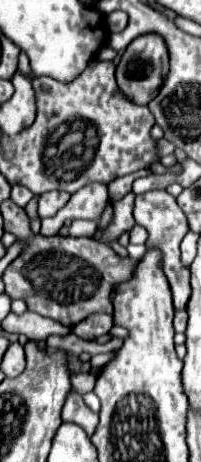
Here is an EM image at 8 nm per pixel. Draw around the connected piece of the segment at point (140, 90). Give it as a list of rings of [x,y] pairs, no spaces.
[[[153,32],[143,34],[143,36],[137,36],[133,42],[129,42],[125,52],[121,54],[121,60],[117,64],[117,84],[125,92],[125,96],[131,98],[133,102],[149,104],[155,98],[157,90],[161,88],[163,80],[167,78],[167,70],[169,70],[167,44],[159,34],[153,34]]]

